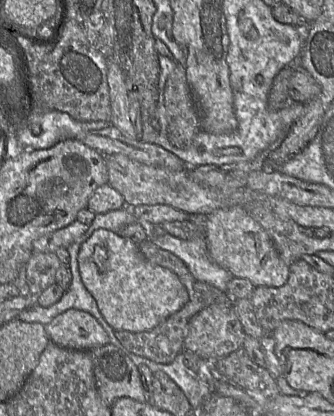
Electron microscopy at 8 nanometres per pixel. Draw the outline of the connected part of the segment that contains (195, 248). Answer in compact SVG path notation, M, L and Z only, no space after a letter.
M190 214L189 221L196 224L203 235L191 240L182 240L170 235L168 232L162 236L154 236L154 224L149 221L138 219L146 234L158 247L169 251L180 258L190 273L198 281L207 283L227 293L227 285L233 276L215 263L209 256L205 240L205 222L208 215Z

